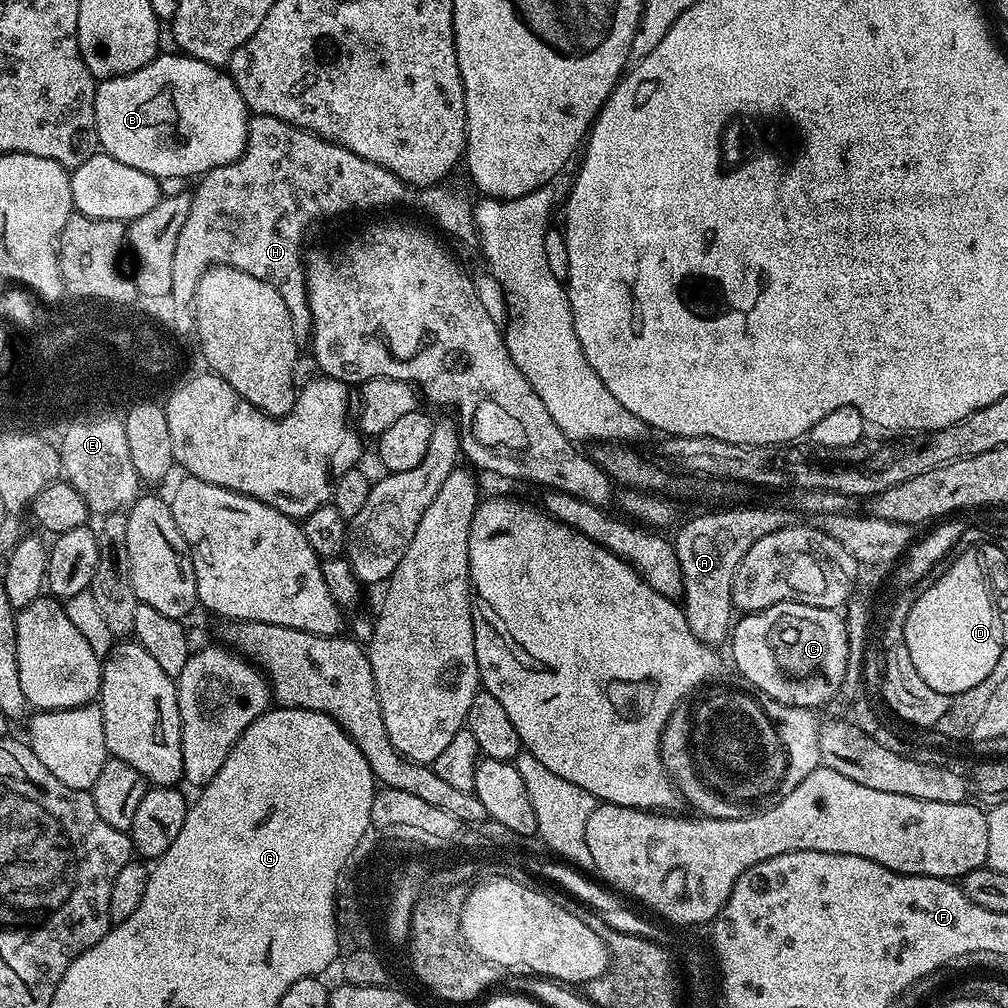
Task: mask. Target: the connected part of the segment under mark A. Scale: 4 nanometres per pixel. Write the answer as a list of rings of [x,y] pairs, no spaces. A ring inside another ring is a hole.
[[[724,508],[721,512],[704,512],[701,516],[696,516],[693,520],[688,520],[674,535],[674,543],[676,545],[676,553],[678,554],[678,563],[682,566],[682,582],[684,583],[684,594],[682,597],[682,607],[684,617],[690,626],[690,634],[694,634],[694,638],[698,638],[701,644],[709,646],[720,646],[720,643],[729,639],[732,625],[734,623],[734,615],[732,616],[732,596],[734,600],[734,589],[738,584],[738,573],[740,565],[743,564],[746,558],[746,550],[750,550],[750,546],[754,546],[754,542],[758,542],[758,538],[762,538],[766,534],[774,534],[783,528],[791,528],[797,523],[795,511],[787,512],[784,508]]]

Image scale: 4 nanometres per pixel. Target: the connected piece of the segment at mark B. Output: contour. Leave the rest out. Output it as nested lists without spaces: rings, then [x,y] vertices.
[[[180,52],[174,55],[161,53],[146,66],[128,75],[99,81],[94,104],[99,147],[108,156],[117,158],[118,162],[150,173],[159,180],[166,177],[198,178],[211,169],[236,161],[245,149],[250,113],[231,75],[220,72],[219,67],[193,56]]]

